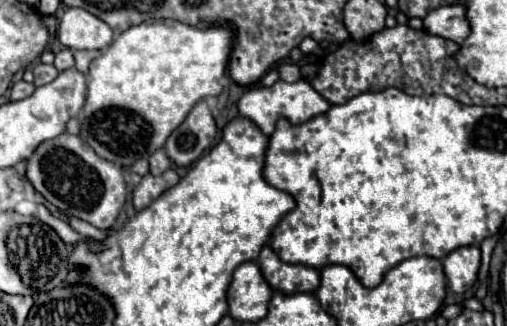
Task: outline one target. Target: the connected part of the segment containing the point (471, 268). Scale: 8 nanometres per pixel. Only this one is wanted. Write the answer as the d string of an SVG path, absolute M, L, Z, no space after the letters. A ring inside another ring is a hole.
M463 246L447 254L443 260L445 276L449 288L457 294L463 294L467 288L473 286L479 266L481 266L481 248L477 246Z

